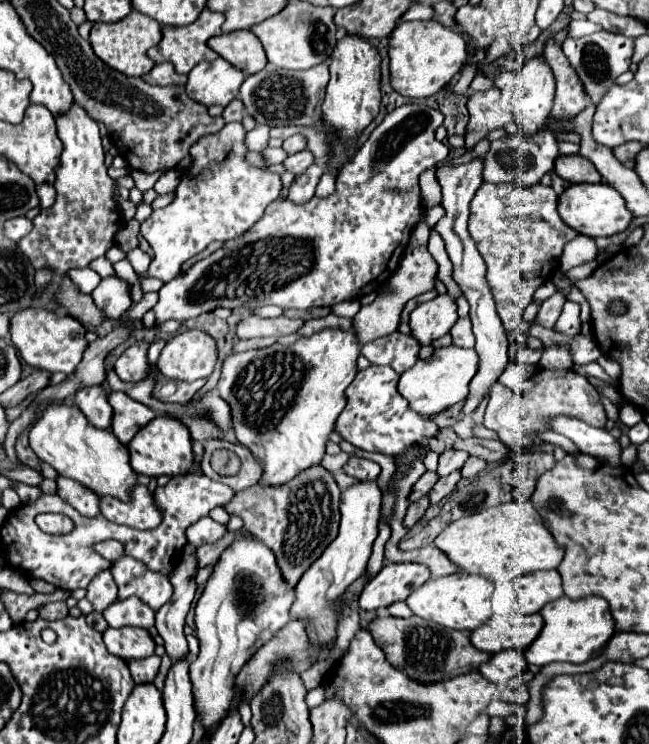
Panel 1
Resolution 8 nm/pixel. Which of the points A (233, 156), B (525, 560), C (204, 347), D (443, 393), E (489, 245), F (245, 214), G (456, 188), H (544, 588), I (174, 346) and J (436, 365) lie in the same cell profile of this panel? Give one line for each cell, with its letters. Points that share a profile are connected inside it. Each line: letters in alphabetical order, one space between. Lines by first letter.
A F
B
C I
D J
E
G
H

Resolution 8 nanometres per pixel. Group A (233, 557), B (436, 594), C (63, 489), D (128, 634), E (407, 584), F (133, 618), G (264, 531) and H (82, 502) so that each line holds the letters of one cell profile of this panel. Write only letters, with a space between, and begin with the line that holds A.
A
B
C H
D
E
F
G

